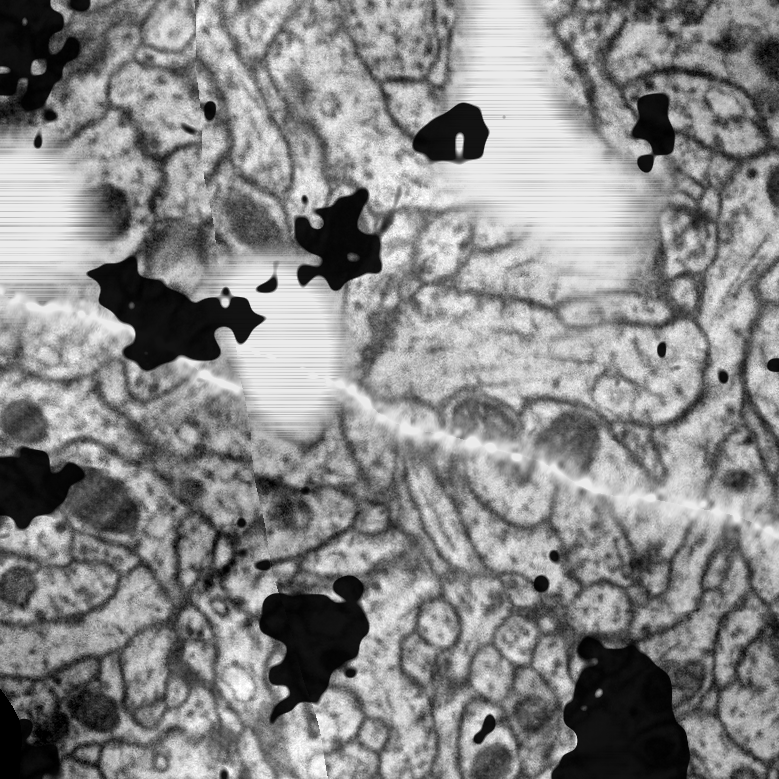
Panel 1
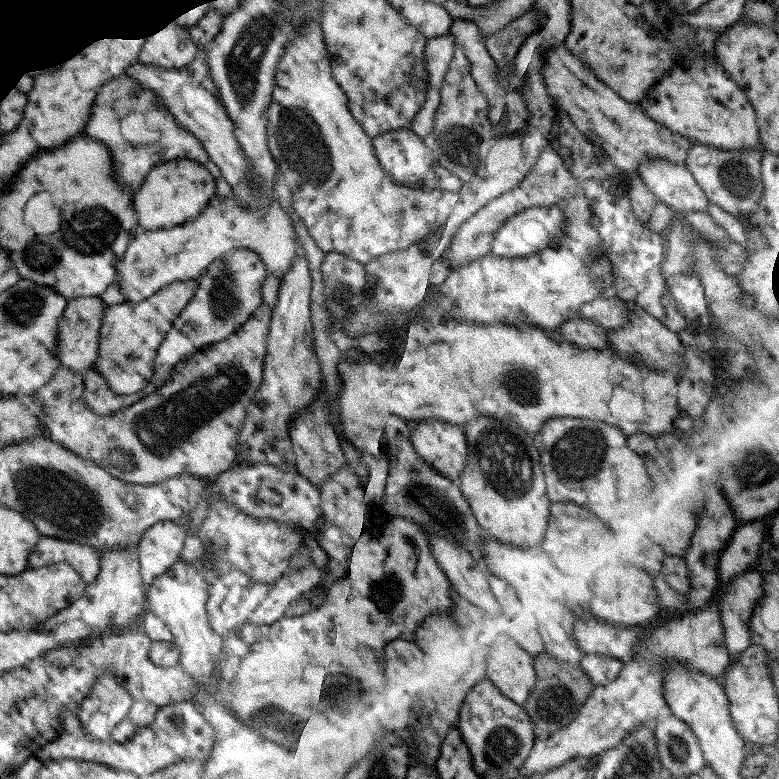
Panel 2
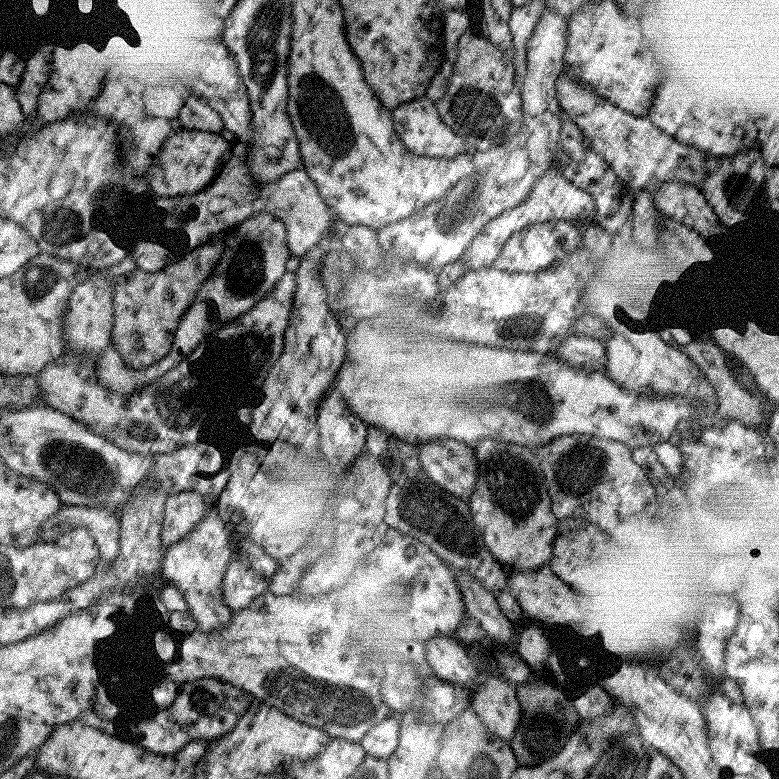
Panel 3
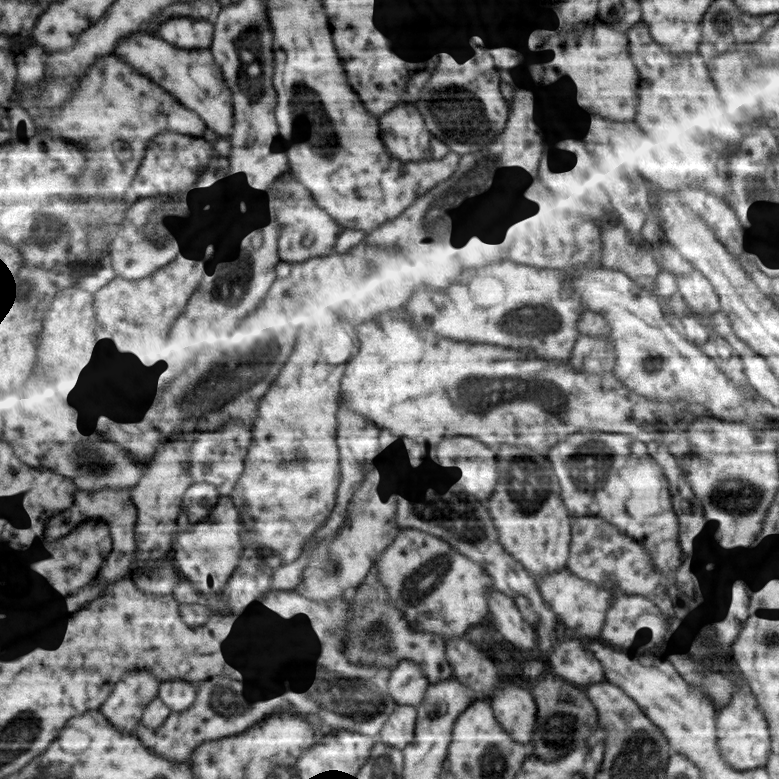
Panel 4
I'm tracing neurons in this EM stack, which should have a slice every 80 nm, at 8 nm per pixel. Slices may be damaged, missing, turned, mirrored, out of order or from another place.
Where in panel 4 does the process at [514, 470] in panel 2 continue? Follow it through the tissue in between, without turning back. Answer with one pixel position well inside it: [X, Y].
[534, 527]

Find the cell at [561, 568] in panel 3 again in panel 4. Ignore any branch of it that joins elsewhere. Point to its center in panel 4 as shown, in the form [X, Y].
[598, 553]

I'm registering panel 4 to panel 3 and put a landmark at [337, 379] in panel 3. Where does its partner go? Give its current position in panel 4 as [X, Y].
[350, 374]

